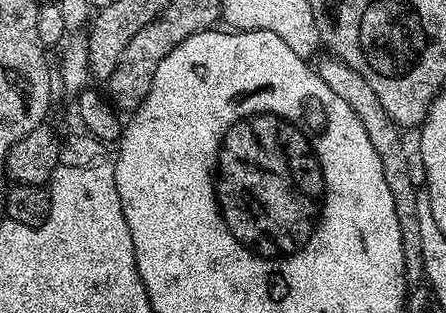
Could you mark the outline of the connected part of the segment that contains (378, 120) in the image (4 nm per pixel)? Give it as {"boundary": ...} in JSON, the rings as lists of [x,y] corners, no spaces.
{"boundary":[[[333,57],[319,58],[316,70],[319,77],[326,82],[328,89],[336,93],[360,117],[360,125],[364,125],[364,133],[368,133],[368,141],[372,141],[372,149],[376,149],[376,157],[380,157],[380,165],[384,165],[384,181],[388,181],[388,189],[392,189],[392,202],[396,204],[396,221],[400,221],[400,241],[404,241],[404,265],[406,266],[407,284],[422,283],[422,250],[420,249],[420,213],[418,212],[419,188],[414,188],[414,175],[410,172],[410,155],[406,152],[406,143],[402,140],[403,132],[397,123],[388,117],[388,109],[380,105],[380,97],[372,90],[372,85],[356,73],[344,61]]]}

